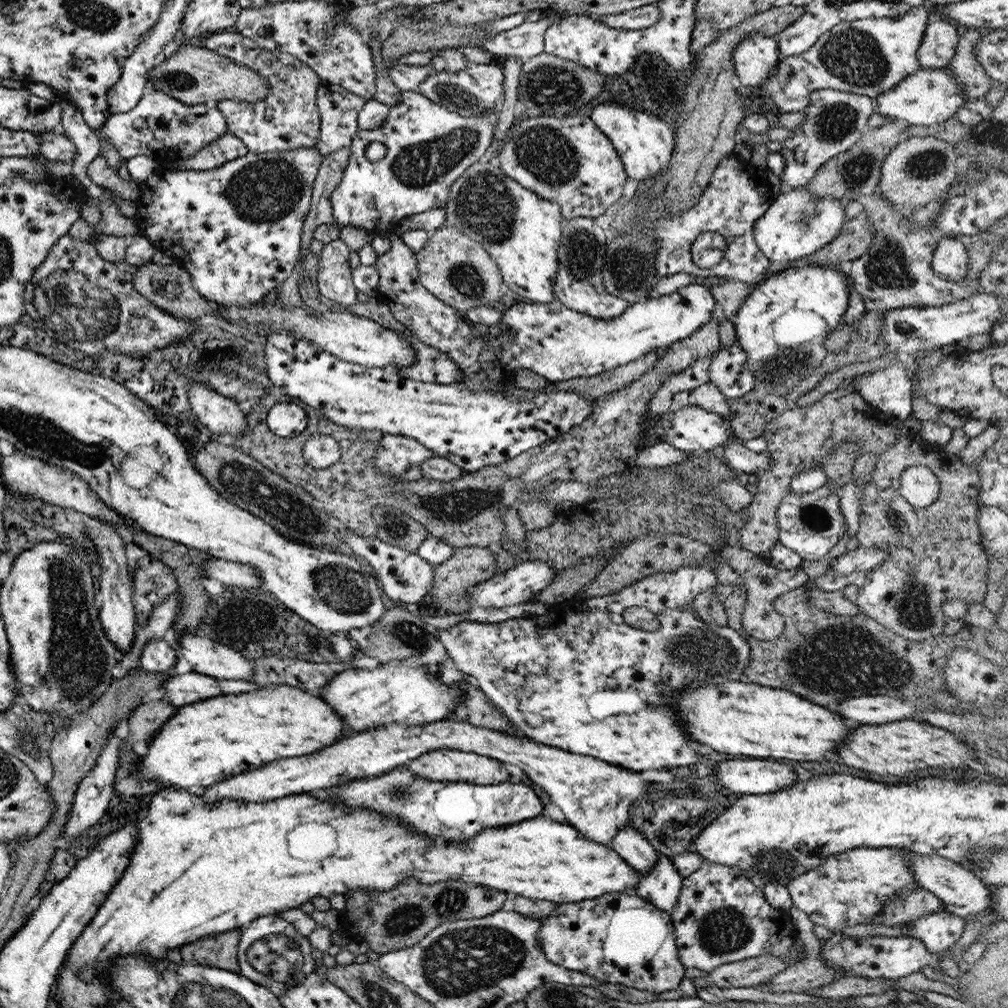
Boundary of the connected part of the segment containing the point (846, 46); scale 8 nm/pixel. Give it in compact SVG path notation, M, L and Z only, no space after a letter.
M923 5L916 6L898 17L868 18L841 22L821 33L820 38L802 54L783 57L777 70L768 80L766 88L781 113L804 111L809 96L820 89L834 89L859 94L875 99L879 94L890 91L901 80L921 68L917 52L926 27L930 22L930 11Z

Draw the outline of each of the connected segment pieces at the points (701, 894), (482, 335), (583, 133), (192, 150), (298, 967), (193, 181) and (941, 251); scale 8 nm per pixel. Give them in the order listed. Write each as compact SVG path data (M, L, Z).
M706 861L696 872L683 878L683 885L670 916L677 951L685 968L697 968L708 974L721 964L733 963L762 955L774 955L789 960L789 966L806 958L804 946L797 939L796 930L788 915L789 910L780 910L768 904L763 890L747 879L737 866L724 866Z
M390 233L386 235L388 240L391 241L391 247L388 252L385 252L383 255L379 255L376 259L374 266L377 268L379 274L379 285L377 286L374 297L378 299L381 303L385 303L386 306L390 307L390 312L394 315L394 318L401 322L410 330L411 334L413 334L420 342L423 342L425 345L431 346L435 348L437 351L440 351L442 354L448 356L450 360L453 360L458 368L461 368L463 372L463 377L459 380L461 384L463 384L466 388L470 390L475 390L476 392L497 392L495 389L495 382L499 380L499 382L505 382L508 380L512 380L514 372L518 370L518 368L526 368L526 370L533 370L536 374L543 376L546 380L550 382L556 381L564 381L570 380L571 378L578 377L590 377L596 376L601 372L606 372L607 370L612 370L617 366L622 366L623 364L628 364L653 350L658 349L666 349L671 344L678 342L679 340L688 338L692 334L692 332L696 332L698 328L702 325L706 324L712 317L712 312L714 312L714 306L716 306L716 302L714 301L714 297L712 297L712 293L709 291L709 287L706 287L701 283L701 280L698 281L697 284L686 284L682 289L678 289L676 292L669 294L668 296L660 296L660 298L656 298L656 300L650 300L650 302L646 302L644 306L639 303L634 303L630 305L629 308L624 312L622 316L618 319L612 320L600 320L594 319L593 316L585 315L581 312L572 311L570 308L564 306L558 301L553 301L550 304L537 304L537 303L517 303L513 305L509 310L503 312L502 318L497 322L496 326L488 326L488 325L478 325L476 323L472 323L468 321L464 317L464 313L460 310L456 310L456 308L452 308L452 306L448 306L448 304L442 303L438 298L435 298L429 290L419 281L419 270L417 267L417 256L416 253L402 241L402 236L396 235L394 233Z
M586 114L565 117L523 117L509 130L496 165L539 198L558 204L566 222L604 214L627 186L622 160L611 140Z
M148 78L142 98L132 110L110 114L100 130L108 142L118 150L122 160L131 163L134 156L148 156L156 160L175 163L196 154L201 148L218 140L228 127L224 115L214 104L186 104L153 87L153 78Z
M274 913L253 920L243 929L240 939L237 948L239 974L266 987L277 997L292 987L292 983L298 986L303 982L301 979L316 971L308 938L302 937L292 924Z
M316 147L293 148L288 152L272 151L260 154L249 152L244 157L228 161L219 168L208 171L186 170L182 172L182 170L174 170L174 172L168 171L165 174L154 174L144 183L138 184L138 190L144 204L138 204L138 209L132 220L138 226L138 234L153 243L156 250L165 249L172 252L176 263L181 264L190 273L193 287L204 299L216 306L226 308L242 308L242 306L248 306L248 304L254 306L256 302L263 300L264 296L271 290L278 288L292 274L297 265L300 257L301 233L303 232L304 222L306 222L306 215L312 204L312 186L323 160L324 157L320 155L320 151Z
M937 239L932 268L941 279L960 281L969 271L969 258L964 244L956 239Z

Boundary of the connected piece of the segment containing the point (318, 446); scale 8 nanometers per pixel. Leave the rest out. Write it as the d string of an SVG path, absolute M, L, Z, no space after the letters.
M314 432L303 447L305 462L317 469L336 464L341 455L338 444L331 436Z

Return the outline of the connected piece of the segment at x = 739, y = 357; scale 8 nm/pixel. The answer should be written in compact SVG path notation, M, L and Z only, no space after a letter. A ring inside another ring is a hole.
M737 342L717 351L709 366L709 381L728 399L743 397L758 386L748 370L744 349Z

